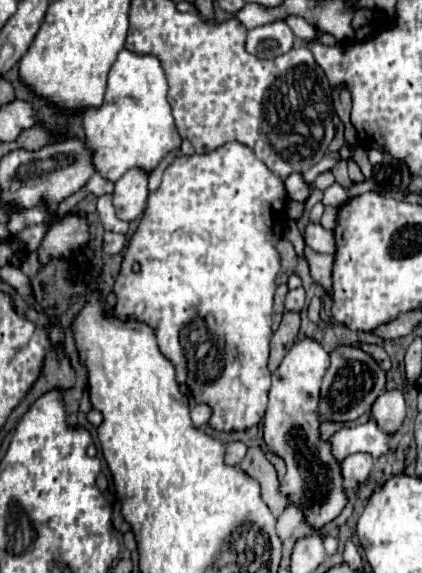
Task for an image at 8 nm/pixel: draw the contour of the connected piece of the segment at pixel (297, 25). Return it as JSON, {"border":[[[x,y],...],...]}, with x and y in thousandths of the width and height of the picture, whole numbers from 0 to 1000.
{"border":[[[678,28],[673,31],[673,38],[692,49],[692,56],[697,56],[697,63],[701,66],[711,66],[711,70],[754,70],[754,73],[763,73],[763,77],[796,77],[796,66],[787,63],[787,59],[763,59],[758,52],[749,52],[739,42],[730,42],[716,28]]]}

